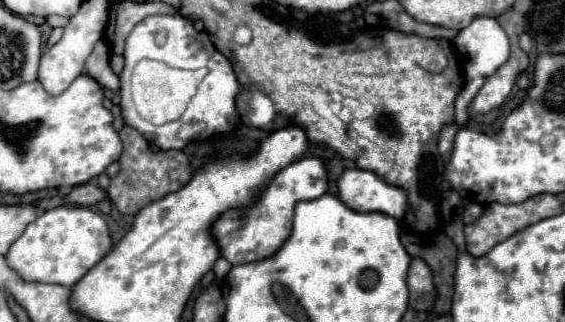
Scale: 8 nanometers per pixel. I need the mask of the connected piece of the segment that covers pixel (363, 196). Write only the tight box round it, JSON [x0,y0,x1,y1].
[337,169,407,219]

